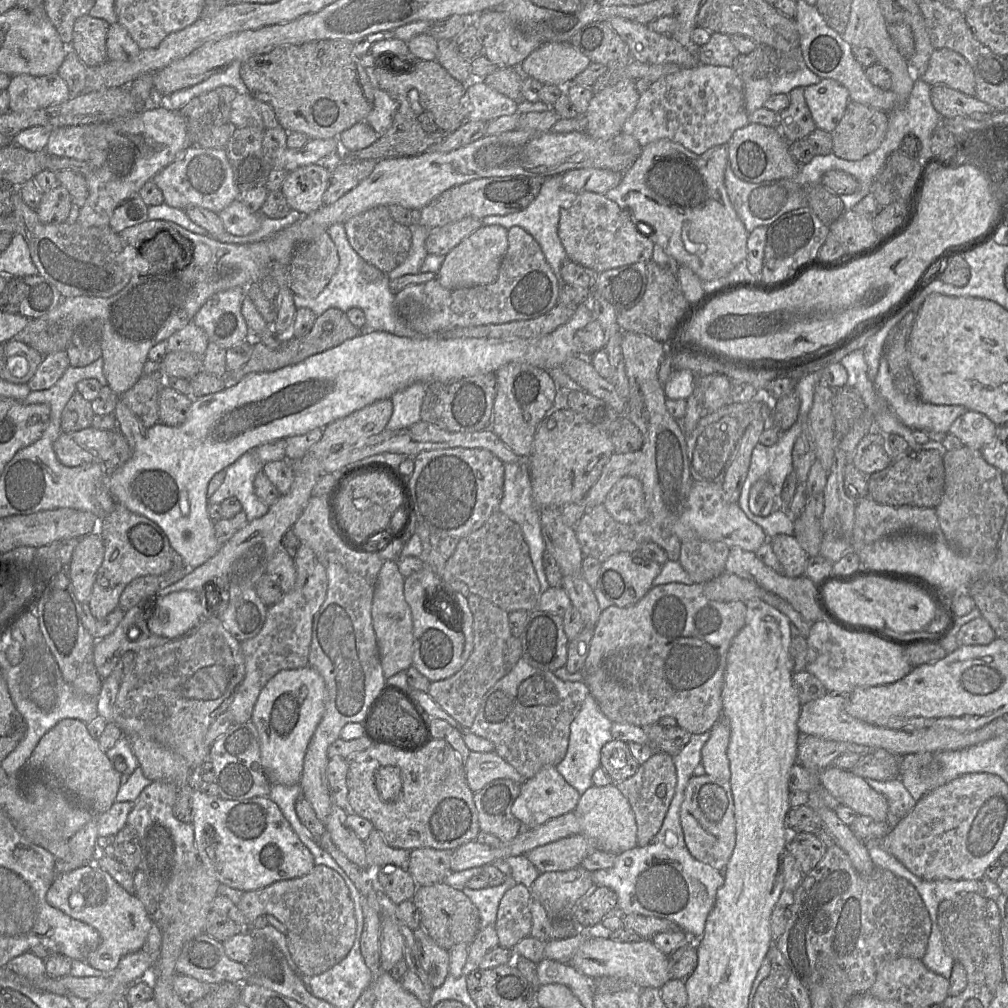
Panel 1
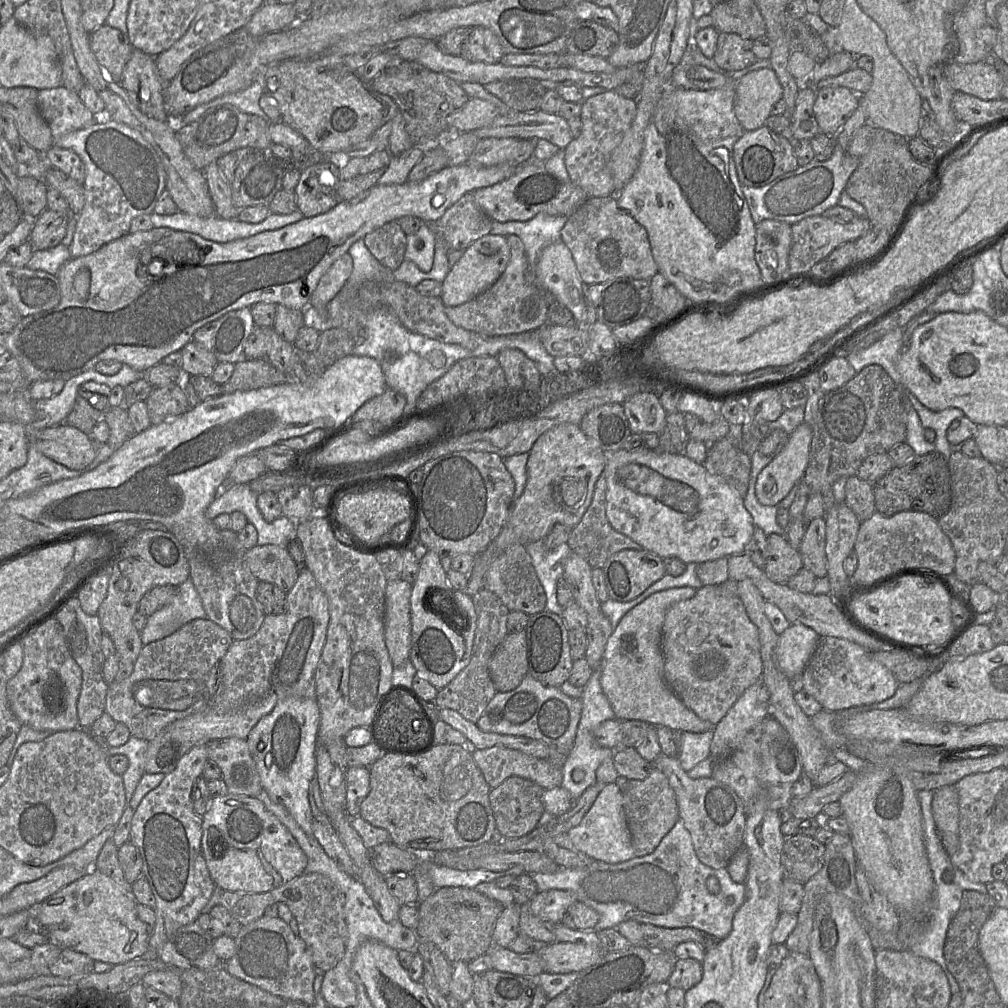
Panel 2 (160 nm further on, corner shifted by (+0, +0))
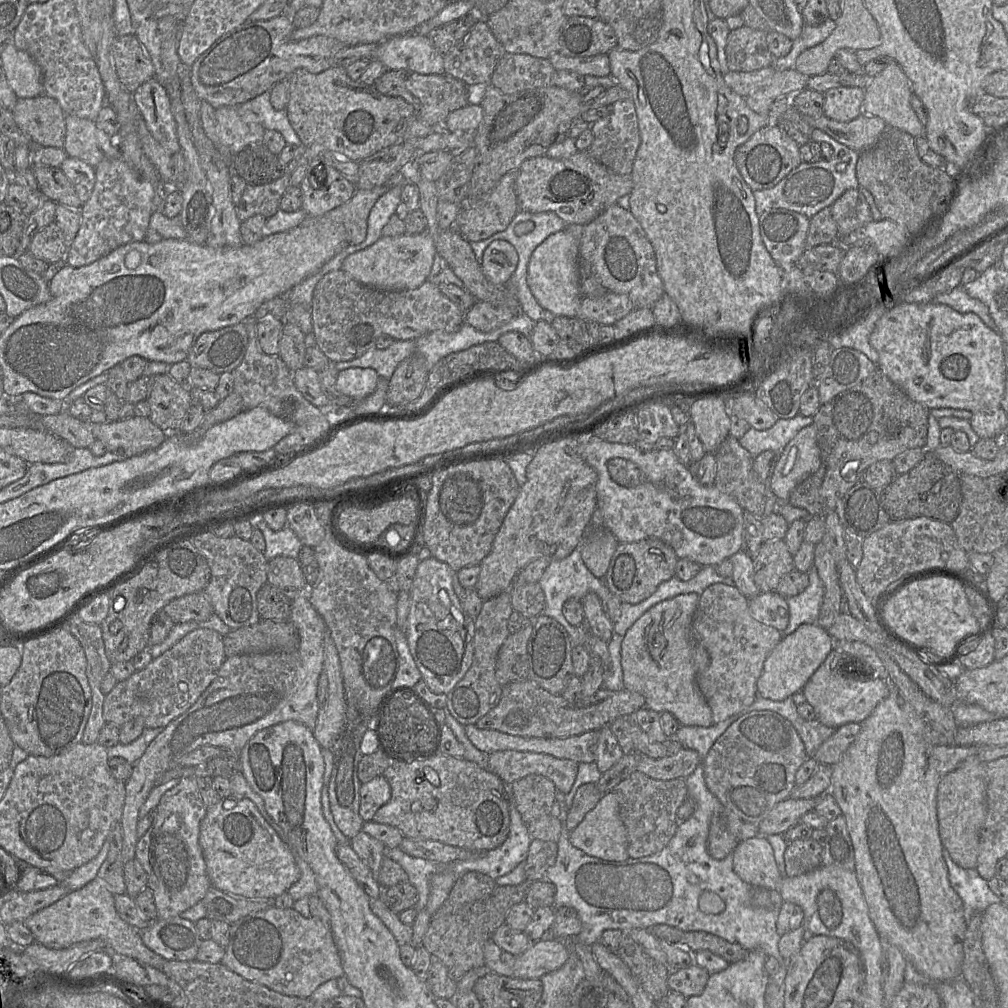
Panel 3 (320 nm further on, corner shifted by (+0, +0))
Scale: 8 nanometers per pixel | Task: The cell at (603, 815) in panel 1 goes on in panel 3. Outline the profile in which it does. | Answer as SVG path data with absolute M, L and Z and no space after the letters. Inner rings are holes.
M613 790L604 794L594 809L569 834L570 843L587 855L609 861L622 861L630 856L627 851L627 830L620 817L619 802Z

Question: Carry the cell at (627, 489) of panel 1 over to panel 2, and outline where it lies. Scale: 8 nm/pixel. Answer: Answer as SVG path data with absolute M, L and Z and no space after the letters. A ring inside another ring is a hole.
M622 448L617 451L606 452L604 475L607 482L606 516L611 526L616 531L641 545L644 550L653 552L661 558L675 557L685 564L688 564L712 561L723 557L729 557L733 554L742 554L753 536L755 525L751 514L744 506L744 499L731 488L725 480L711 474L705 468L704 464L696 463L683 453L661 453L655 452L654 450L627 451Z

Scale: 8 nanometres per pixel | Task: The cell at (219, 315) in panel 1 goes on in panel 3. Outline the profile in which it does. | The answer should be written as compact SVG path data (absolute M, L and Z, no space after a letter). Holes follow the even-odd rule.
M245 322L199 336L187 360L191 367L207 369L219 375L232 372L242 362L248 347Z

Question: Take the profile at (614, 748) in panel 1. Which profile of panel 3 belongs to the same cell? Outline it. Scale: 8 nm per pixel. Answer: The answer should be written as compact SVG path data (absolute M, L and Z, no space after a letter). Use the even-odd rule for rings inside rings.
M682 748L677 753L660 759L634 753L638 760L637 771L656 780L686 779L703 762L696 751L687 748Z

